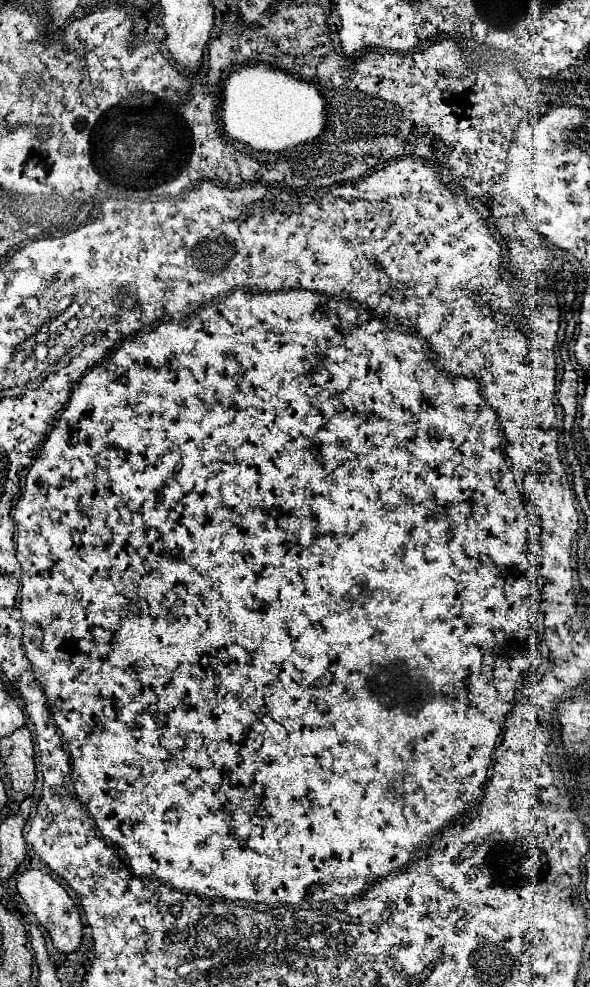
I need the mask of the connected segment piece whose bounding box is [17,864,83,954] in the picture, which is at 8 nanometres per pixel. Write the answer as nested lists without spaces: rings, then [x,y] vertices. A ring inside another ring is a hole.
[[[25,864],[21,868],[19,880],[17,880],[17,892],[25,900],[29,912],[33,912],[35,918],[39,920],[39,924],[43,928],[47,928],[47,932],[49,932],[51,940],[55,942],[57,950],[69,954],[69,952],[75,952],[81,946],[83,924],[81,924],[77,906],[75,906],[73,898],[69,898],[67,890],[53,876],[49,876],[47,872],[43,872],[43,870],[39,870],[39,868],[31,866],[31,864]]]

